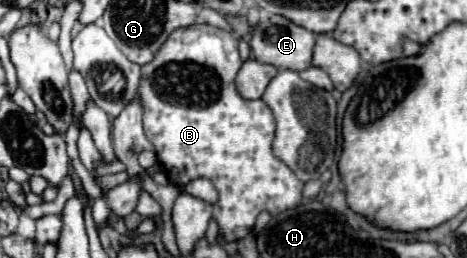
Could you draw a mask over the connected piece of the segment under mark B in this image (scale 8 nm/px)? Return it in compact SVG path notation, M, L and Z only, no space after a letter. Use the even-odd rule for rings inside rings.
M190 25L172 31L156 57L148 65L142 65L142 81L138 89L144 111L144 131L148 141L154 145L158 159L162 161L162 171L176 187L186 187L198 177L214 183L218 191L218 203L214 203L212 219L218 223L218 235L226 241L244 239L254 229L256 217L262 211L278 215L286 209L298 207L304 189L304 183L298 181L298 177L294 177L294 173L272 153L276 121L270 107L262 99L248 101L238 95L234 79L240 71L240 65L238 39L234 33L212 25Z

